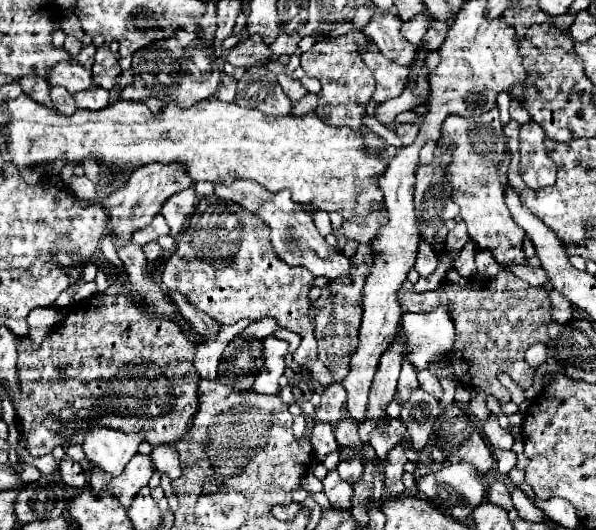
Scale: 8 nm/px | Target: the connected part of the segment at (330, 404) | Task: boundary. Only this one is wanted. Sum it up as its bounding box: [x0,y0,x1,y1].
[313,383,345,423]

